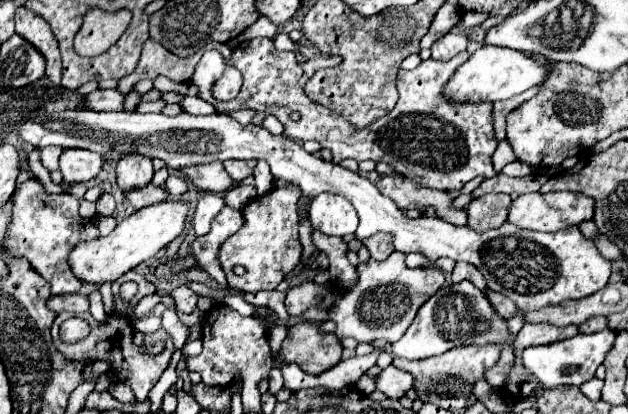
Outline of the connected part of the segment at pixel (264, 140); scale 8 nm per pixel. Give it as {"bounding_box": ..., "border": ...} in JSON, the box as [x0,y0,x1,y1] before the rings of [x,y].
{"bounding_box":[18,111,612,311],"border":[[[60,111],[52,113],[46,121],[28,119],[18,129],[26,143],[46,147],[78,147],[96,153],[106,153],[116,149],[118,153],[140,153],[146,157],[160,157],[168,167],[186,169],[188,165],[204,165],[212,161],[228,159],[256,159],[266,161],[272,175],[280,181],[294,183],[302,189],[306,197],[316,197],[318,193],[330,191],[346,197],[358,211],[360,225],[356,237],[360,241],[376,235],[390,233],[394,237],[394,249],[402,253],[424,253],[430,259],[450,257],[454,261],[466,261],[478,267],[486,279],[490,291],[500,291],[510,297],[518,309],[536,311],[548,305],[558,305],[568,299],[582,299],[600,291],[610,279],[612,261],[602,257],[592,239],[586,239],[576,225],[556,233],[538,233],[518,229],[512,223],[504,223],[498,229],[476,233],[468,227],[456,227],[440,217],[418,217],[410,219],[400,211],[388,197],[384,197],[376,185],[368,179],[352,173],[336,163],[328,163],[318,155],[306,153],[300,143],[286,135],[272,135],[258,125],[240,125],[230,115],[206,115],[196,117],[180,113],[176,117],[166,117],[162,113],[108,113],[108,111]]]}

